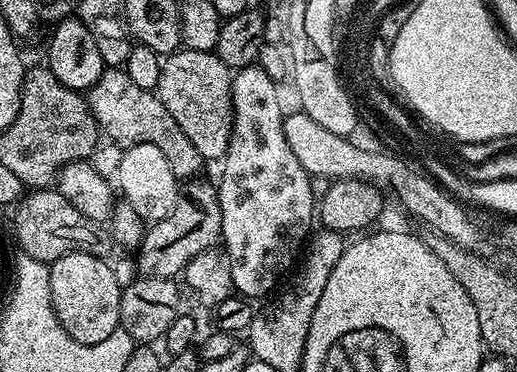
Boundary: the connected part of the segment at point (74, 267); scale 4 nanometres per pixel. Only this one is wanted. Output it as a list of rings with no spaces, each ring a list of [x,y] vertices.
[[[80,251],[69,253],[49,264],[49,297],[53,313],[57,313],[57,321],[61,321],[65,333],[69,333],[73,341],[97,345],[97,341],[105,341],[105,337],[120,330],[119,310],[123,287],[111,265],[108,260]]]

